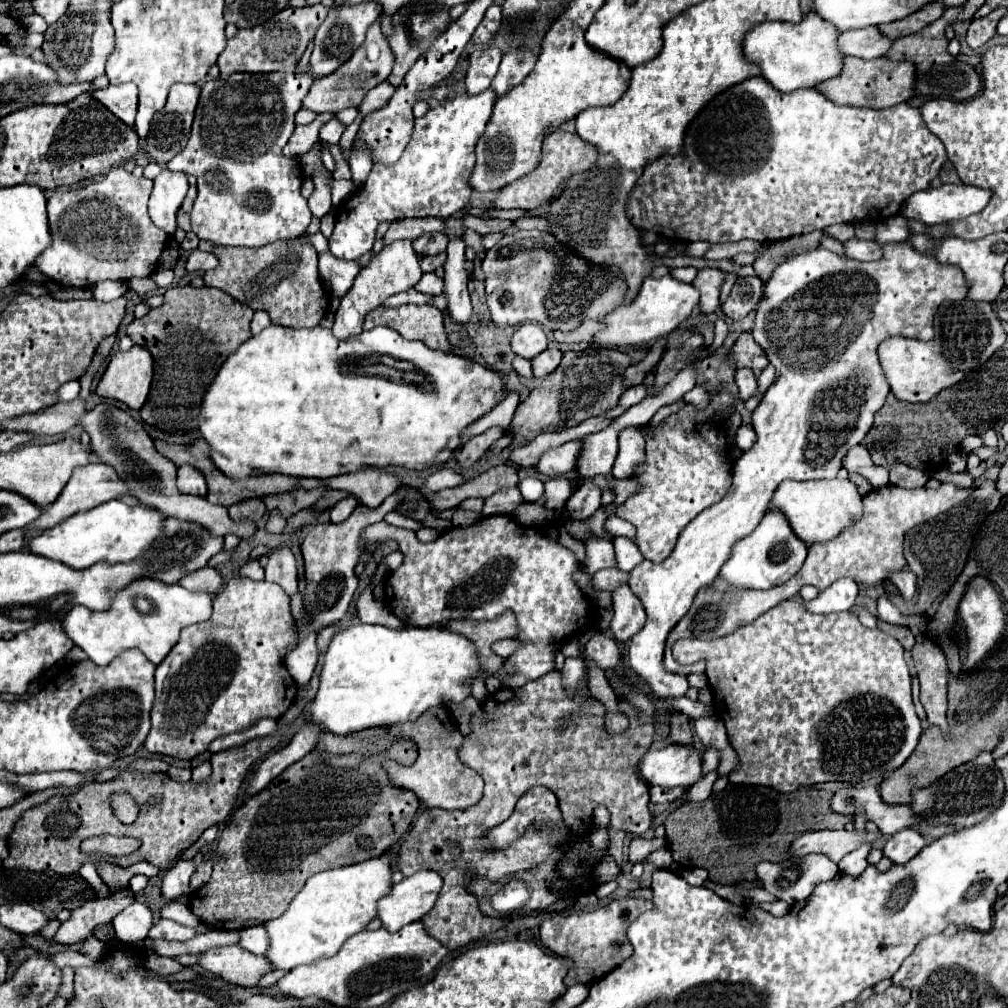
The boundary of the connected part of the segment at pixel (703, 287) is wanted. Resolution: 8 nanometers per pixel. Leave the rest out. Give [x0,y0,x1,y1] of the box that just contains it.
[691,267,725,313]

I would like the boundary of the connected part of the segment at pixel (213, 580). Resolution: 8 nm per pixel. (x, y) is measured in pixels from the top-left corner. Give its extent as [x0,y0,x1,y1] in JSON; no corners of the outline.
[179,567,221,595]

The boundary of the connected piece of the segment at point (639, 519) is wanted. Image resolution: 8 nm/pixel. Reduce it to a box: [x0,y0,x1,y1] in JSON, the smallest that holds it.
[615,389,733,561]

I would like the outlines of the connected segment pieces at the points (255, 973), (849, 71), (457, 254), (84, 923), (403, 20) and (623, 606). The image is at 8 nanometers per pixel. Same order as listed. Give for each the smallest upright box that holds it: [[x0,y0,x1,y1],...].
[[197,945,271,987],[815,57,915,109],[445,237,473,325],[53,887,135,945],[385,3,453,87],[611,585,647,643]]

